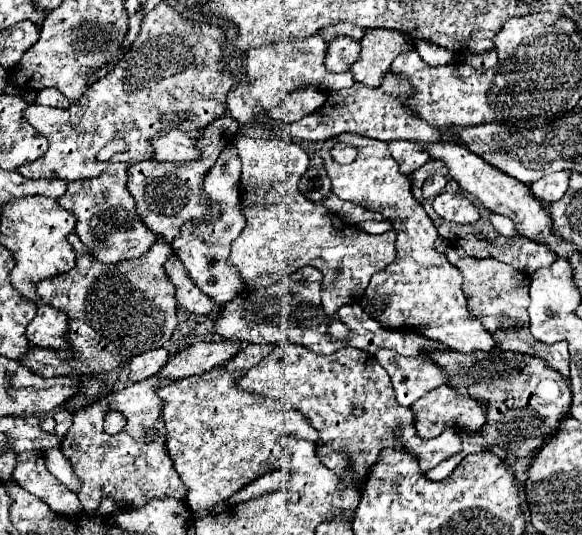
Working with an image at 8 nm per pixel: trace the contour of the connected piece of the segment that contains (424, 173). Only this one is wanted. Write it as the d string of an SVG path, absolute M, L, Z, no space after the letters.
M428 161L426 165L422 165L420 169L416 169L414 173L412 173L412 191L422 191L422 185L424 185L424 181L434 173L434 171L438 171L438 169L444 169L444 163L440 163L440 161Z

